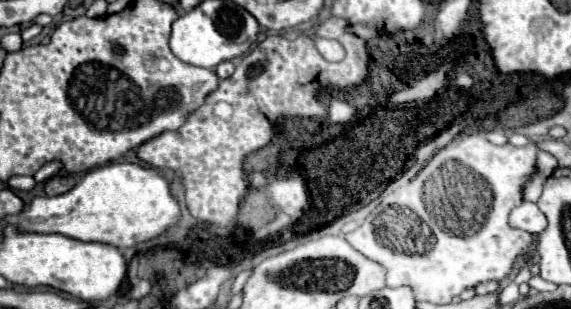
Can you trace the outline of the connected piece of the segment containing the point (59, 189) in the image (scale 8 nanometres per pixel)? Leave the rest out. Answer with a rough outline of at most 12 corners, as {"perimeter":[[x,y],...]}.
{"perimeter":[[54,176],[46,182],[46,194],[58,196],[76,184],[74,176]]}

